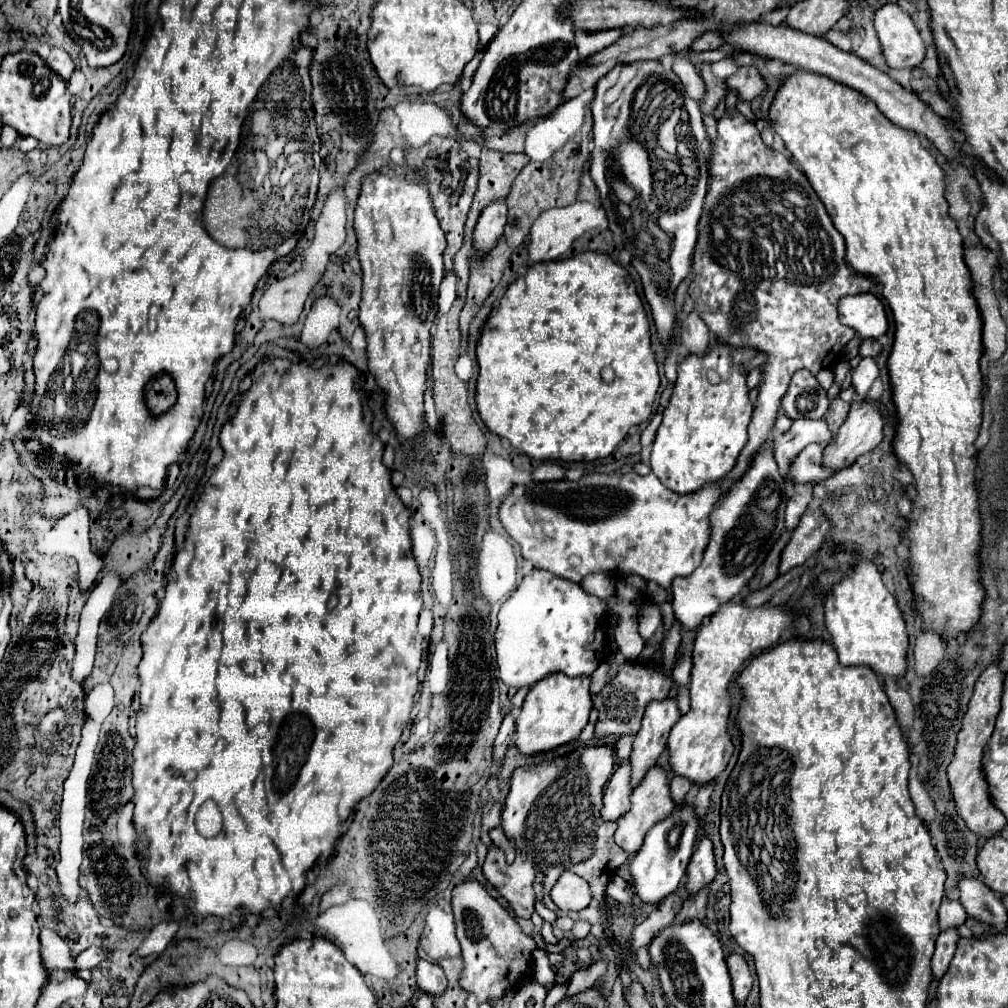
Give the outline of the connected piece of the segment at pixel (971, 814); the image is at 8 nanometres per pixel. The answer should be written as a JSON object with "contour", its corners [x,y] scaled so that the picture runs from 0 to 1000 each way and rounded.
{"contour":[[[984,657],[970,673],[968,681],[966,681],[966,688],[962,692],[960,698],[960,706],[956,708],[956,716],[954,716],[954,724],[950,726],[950,738],[948,738],[948,746],[946,752],[940,760],[940,776],[946,788],[946,796],[950,802],[950,808],[956,812],[958,819],[968,825],[974,827],[976,831],[990,827],[996,817],[998,812],[994,806],[990,806],[990,802],[984,796],[984,788],[982,788],[982,780],[978,776],[976,770],[976,762],[974,762],[974,750],[976,750],[976,742],[982,736],[982,730],[986,726],[986,718],[988,718],[988,710],[992,706],[992,690],[994,690],[994,679],[996,679],[996,669],[992,665],[992,657]]]}

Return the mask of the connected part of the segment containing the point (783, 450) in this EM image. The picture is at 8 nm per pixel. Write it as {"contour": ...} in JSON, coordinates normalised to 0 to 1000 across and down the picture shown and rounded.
{"contour":[[[796,415],[786,421],[786,425],[776,431],[774,435],[768,435],[768,452],[774,464],[774,470],[778,472],[780,480],[788,480],[782,474],[782,464],[788,460],[788,454],[804,440],[823,440],[827,437],[827,431],[823,429],[819,417],[804,417]]]}

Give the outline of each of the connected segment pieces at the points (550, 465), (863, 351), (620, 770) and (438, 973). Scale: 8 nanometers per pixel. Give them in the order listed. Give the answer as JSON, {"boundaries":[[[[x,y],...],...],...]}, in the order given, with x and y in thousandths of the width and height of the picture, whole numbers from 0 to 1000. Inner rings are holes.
{"boundaries":[[[[540,458],[536,460],[530,468],[528,468],[528,474],[532,478],[546,478],[546,476],[558,476],[562,472],[562,464],[558,464],[556,460],[552,458]]],[[[857,337],[855,343],[853,343],[853,353],[869,355],[873,351],[873,347],[875,347],[875,343],[873,343],[871,337]]],[[[625,752],[615,756],[611,760],[611,766],[607,768],[601,786],[599,786],[599,802],[597,812],[599,813],[613,813],[623,802],[625,802]]],[[[419,950],[413,952],[413,972],[415,980],[423,986],[438,986],[442,982],[440,962],[435,956],[423,954]]]]}

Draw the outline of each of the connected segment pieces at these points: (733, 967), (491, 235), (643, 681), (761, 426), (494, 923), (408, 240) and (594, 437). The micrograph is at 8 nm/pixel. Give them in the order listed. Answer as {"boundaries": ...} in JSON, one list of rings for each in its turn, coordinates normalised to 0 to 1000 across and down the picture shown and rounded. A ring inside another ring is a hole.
{"boundaries":[[[[724,946],[720,950],[720,956],[722,956],[722,962],[724,962],[724,970],[726,970],[728,990],[732,994],[738,994],[742,990],[742,984],[744,984],[744,978],[746,978],[746,966],[744,966],[742,954],[734,946]]],[[[500,196],[488,200],[486,204],[482,204],[482,208],[478,208],[470,228],[470,246],[472,246],[470,252],[478,254],[482,248],[486,248],[492,242],[492,238],[498,234],[498,228],[502,224],[502,210],[504,204]]],[[[621,657],[611,673],[599,681],[595,688],[587,692],[589,700],[595,706],[595,712],[591,716],[591,730],[619,730],[619,728],[631,728],[635,724],[635,714],[639,708],[639,702],[647,694],[659,694],[665,687],[665,677],[657,667],[657,661],[643,661],[633,657]]],[[[730,111],[730,113],[718,113],[718,115],[712,119],[712,137],[710,137],[710,145],[706,147],[704,177],[706,177],[706,181],[704,181],[704,187],[702,187],[702,192],[700,192],[700,198],[698,198],[702,210],[700,210],[700,212],[696,210],[696,216],[694,216],[694,220],[692,220],[692,230],[694,230],[694,232],[692,232],[690,248],[688,248],[688,272],[690,272],[690,274],[688,274],[687,282],[685,282],[683,292],[687,294],[688,306],[692,308],[694,315],[700,319],[700,323],[704,325],[704,329],[706,329],[708,335],[714,335],[714,339],[720,339],[720,341],[724,341],[724,343],[748,343],[748,345],[752,345],[754,349],[760,349],[760,351],[762,351],[762,359],[760,359],[760,363],[758,363],[758,373],[756,373],[756,379],[752,381],[752,385],[754,385],[752,399],[750,399],[750,405],[748,405],[746,419],[744,419],[744,423],[742,423],[742,433],[744,433],[744,437],[742,437],[742,440],[738,442],[738,446],[736,446],[736,450],[734,450],[734,454],[732,454],[728,466],[720,472],[722,476],[732,476],[732,474],[740,468],[740,462],[744,460],[744,454],[752,448],[752,444],[756,442],[756,438],[760,438],[760,437],[766,433],[766,425],[768,425],[768,417],[770,417],[770,411],[772,411],[774,395],[780,391],[780,387],[782,387],[782,383],[784,383],[784,375],[788,373],[788,369],[794,367],[794,365],[800,365],[800,367],[808,369],[808,371],[812,371],[815,365],[819,365],[819,363],[823,363],[823,361],[827,359],[829,351],[833,351],[831,345],[839,343],[839,341],[847,335],[849,329],[847,329],[843,323],[833,321],[833,317],[831,317],[831,300],[833,300],[837,294],[863,290],[863,286],[869,284],[869,280],[867,280],[865,276],[855,274],[855,272],[851,272],[851,270],[847,270],[847,268],[843,268],[843,266],[839,264],[839,260],[837,260],[837,254],[839,254],[837,236],[835,236],[835,232],[827,226],[827,222],[825,222],[825,218],[823,218],[823,214],[821,214],[817,202],[813,200],[813,196],[810,194],[810,190],[808,190],[806,185],[802,183],[800,175],[798,175],[776,151],[762,147],[762,145],[756,141],[756,137],[754,137],[750,125],[748,125],[746,121],[742,121],[734,111]],[[712,268],[718,272],[718,280],[714,280],[714,284],[712,284]]],[[[464,871],[448,883],[448,901],[460,952],[456,978],[462,984],[470,984],[474,994],[492,992],[508,978],[512,982],[514,974],[528,962],[528,942],[532,940],[530,931],[518,925],[512,911],[506,909],[506,905],[488,891],[482,879],[472,871]]],[[[417,169],[397,175],[391,175],[391,171],[363,173],[357,185],[351,226],[355,234],[355,256],[361,280],[357,321],[361,323],[365,337],[365,365],[373,373],[375,383],[383,389],[383,411],[391,421],[395,435],[409,437],[421,425],[421,377],[427,357],[427,323],[435,312],[435,288],[440,276],[438,250],[442,246],[440,230],[427,200],[423,175]]],[[[575,250],[562,258],[536,260],[526,264],[520,274],[516,274],[510,282],[506,282],[500,296],[496,298],[494,310],[488,315],[484,315],[472,343],[472,353],[476,363],[474,381],[472,381],[472,399],[474,399],[474,409],[478,419],[484,423],[486,429],[506,437],[510,444],[518,446],[530,456],[577,458],[577,456],[593,456],[593,454],[605,452],[627,423],[633,423],[647,413],[649,393],[655,383],[653,359],[651,359],[647,337],[645,337],[645,319],[639,310],[637,298],[633,294],[631,282],[623,276],[623,270],[617,264],[613,264],[603,252],[593,252],[593,250]]]]}

